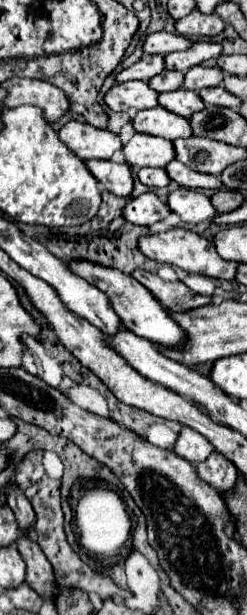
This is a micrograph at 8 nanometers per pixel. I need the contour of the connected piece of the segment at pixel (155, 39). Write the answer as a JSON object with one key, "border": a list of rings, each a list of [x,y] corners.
{"border":[[[167,31],[151,33],[143,41],[143,53],[149,53],[149,55],[167,55],[173,51],[185,51],[189,47],[191,47],[191,41],[187,37],[173,35]]]}

